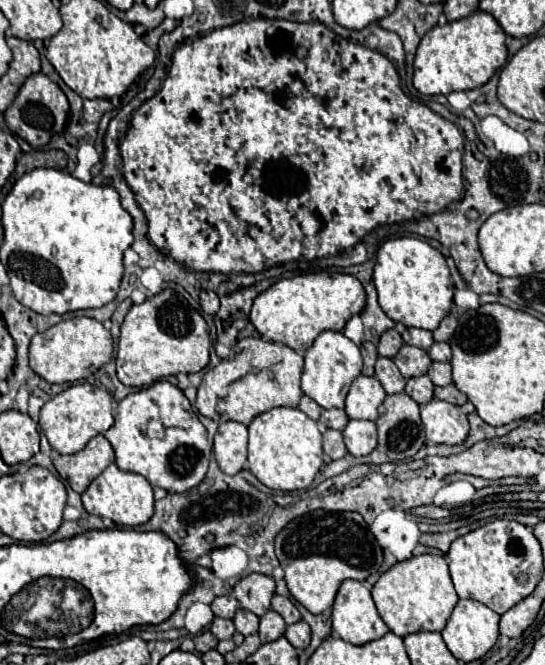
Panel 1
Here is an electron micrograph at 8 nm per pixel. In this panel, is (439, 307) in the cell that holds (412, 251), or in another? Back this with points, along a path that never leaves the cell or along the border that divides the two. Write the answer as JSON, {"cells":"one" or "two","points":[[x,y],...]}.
{"cells":"one","points":[[423,279]]}

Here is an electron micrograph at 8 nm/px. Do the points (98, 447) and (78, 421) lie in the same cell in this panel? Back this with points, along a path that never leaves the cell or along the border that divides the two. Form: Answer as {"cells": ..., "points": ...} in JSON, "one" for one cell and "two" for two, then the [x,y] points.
{"cells":"two","points":[[53,454],[74,454],[79,452],[79,450],[83,450],[95,436],[104,434]]}

